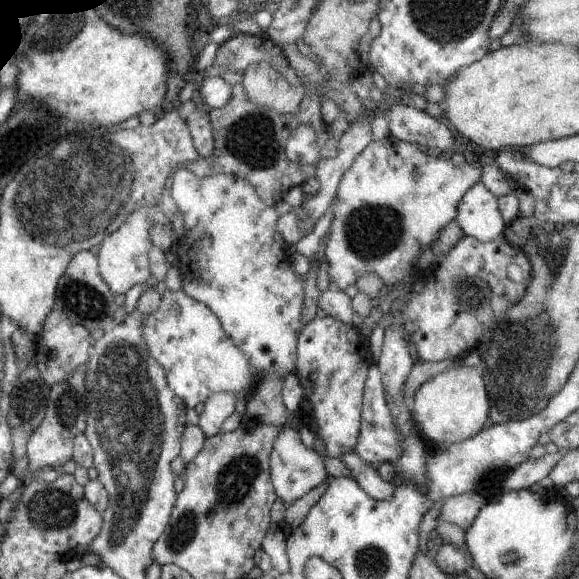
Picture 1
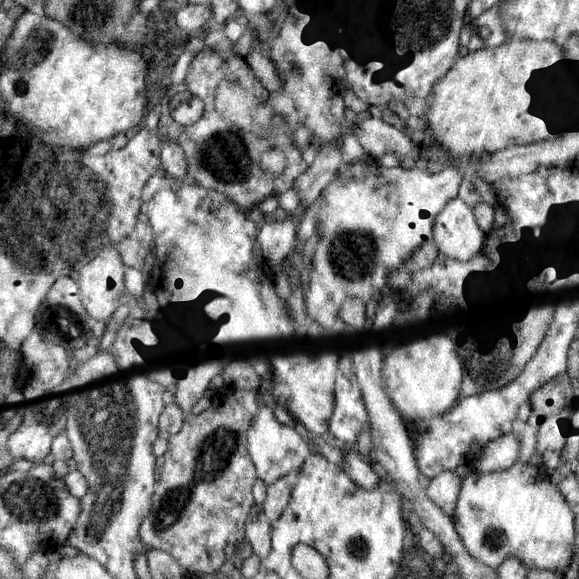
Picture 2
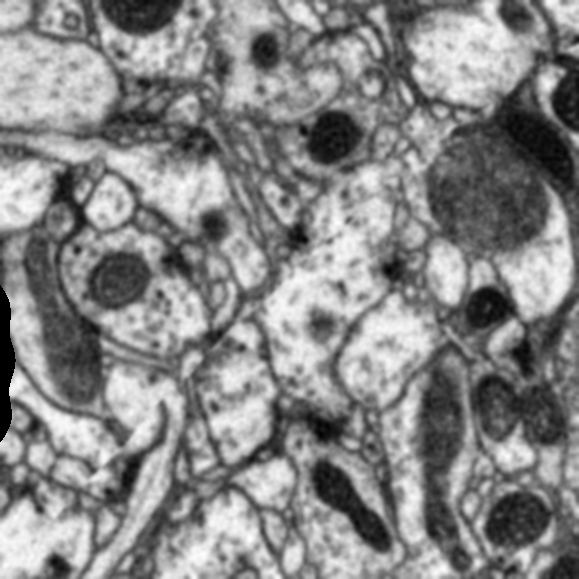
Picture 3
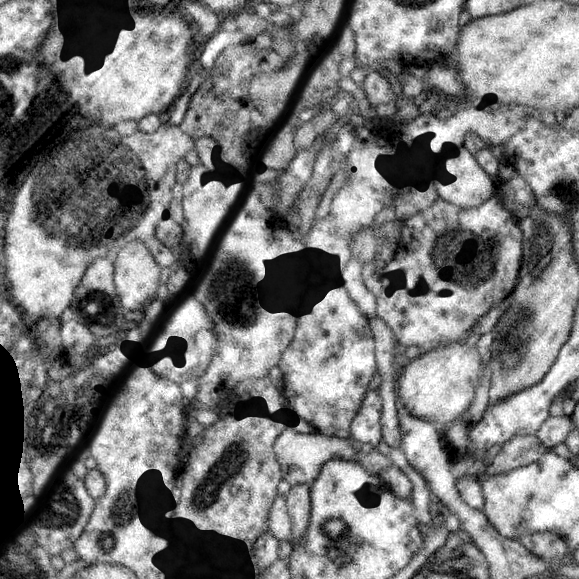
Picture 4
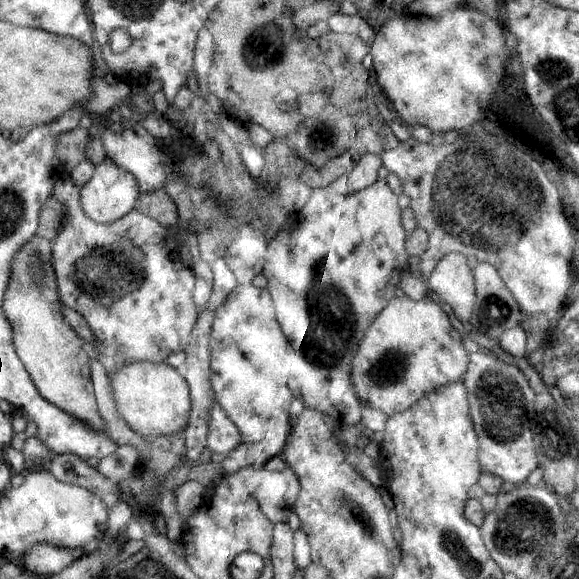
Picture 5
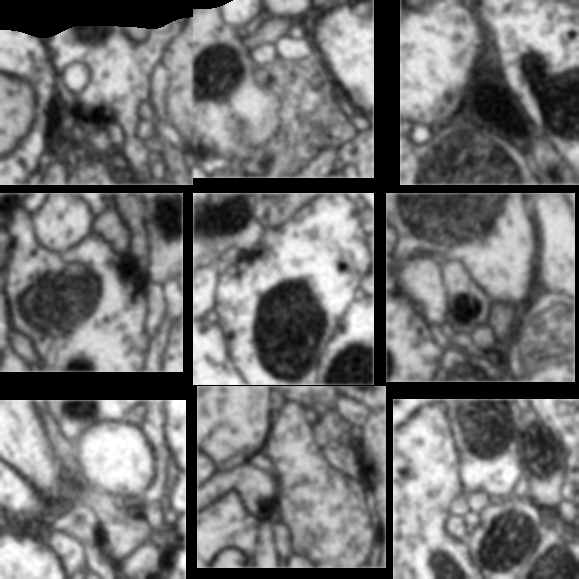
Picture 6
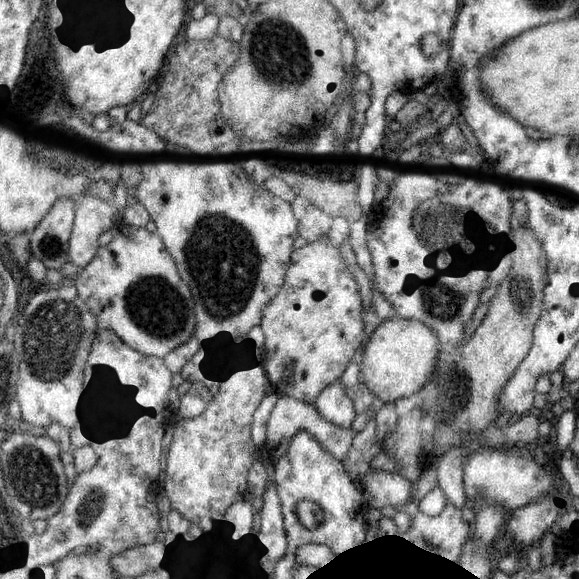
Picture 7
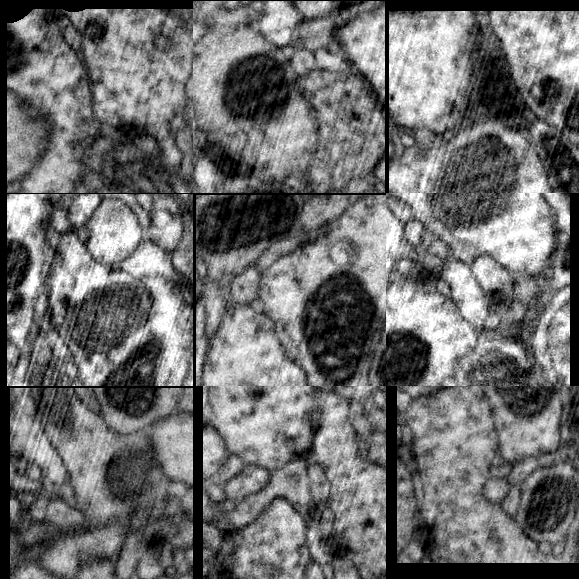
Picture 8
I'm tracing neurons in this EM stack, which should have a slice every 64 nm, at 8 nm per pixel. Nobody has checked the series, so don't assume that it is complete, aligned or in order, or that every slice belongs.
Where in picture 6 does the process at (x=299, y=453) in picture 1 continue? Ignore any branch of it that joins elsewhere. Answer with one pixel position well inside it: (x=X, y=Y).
(x=257, y=487)

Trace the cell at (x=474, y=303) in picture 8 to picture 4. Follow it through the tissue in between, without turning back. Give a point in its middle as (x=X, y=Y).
(x=136, y=272)

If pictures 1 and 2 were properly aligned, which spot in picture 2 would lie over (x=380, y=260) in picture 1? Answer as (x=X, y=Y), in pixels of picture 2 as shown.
(x=361, y=287)

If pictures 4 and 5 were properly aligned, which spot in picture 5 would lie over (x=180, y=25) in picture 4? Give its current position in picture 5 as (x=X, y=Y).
(x=385, y=40)

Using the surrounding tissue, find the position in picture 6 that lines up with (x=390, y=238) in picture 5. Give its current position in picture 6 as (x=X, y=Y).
(x=350, y=242)

